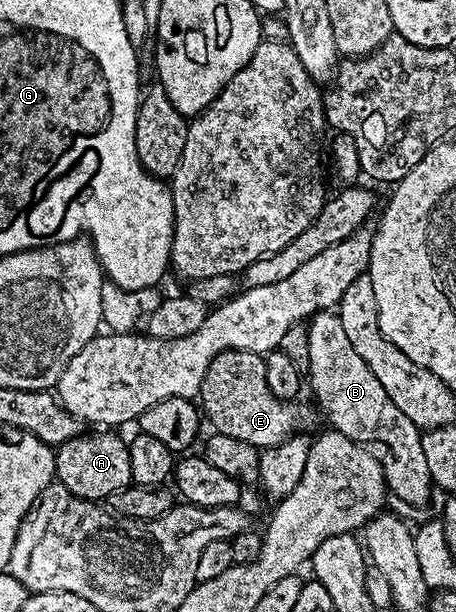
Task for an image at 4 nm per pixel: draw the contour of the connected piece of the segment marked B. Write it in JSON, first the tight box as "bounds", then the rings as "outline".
{"bounds":[306,310,434,508],"outline":[[[335,310],[316,312],[306,326],[310,337],[310,365],[306,368],[308,387],[326,413],[331,428],[350,437],[357,445],[384,445],[389,451],[389,456],[382,461],[385,488],[391,496],[411,506],[425,508],[434,492],[434,484],[423,455],[421,428],[387,396],[378,377],[354,350],[354,345],[350,345],[350,337],[346,337]]]}

